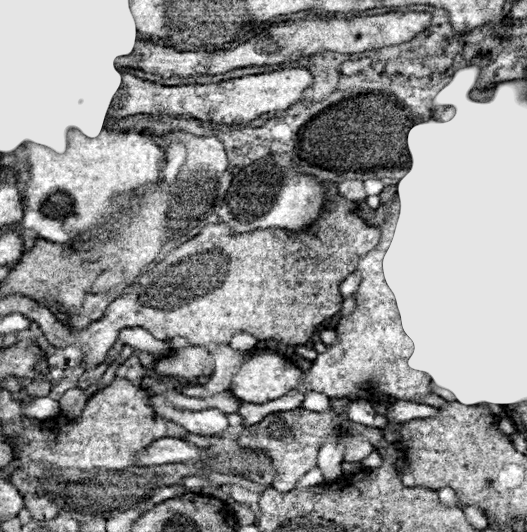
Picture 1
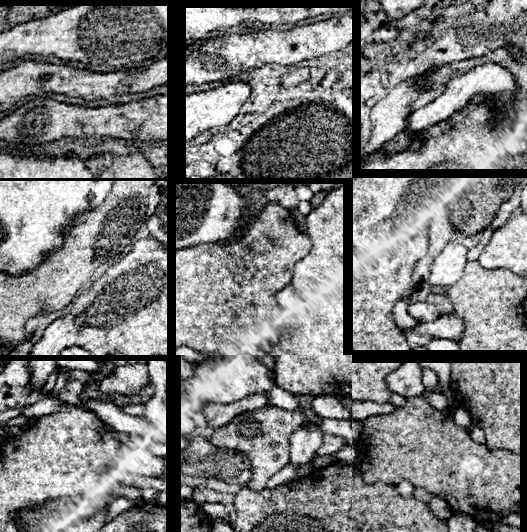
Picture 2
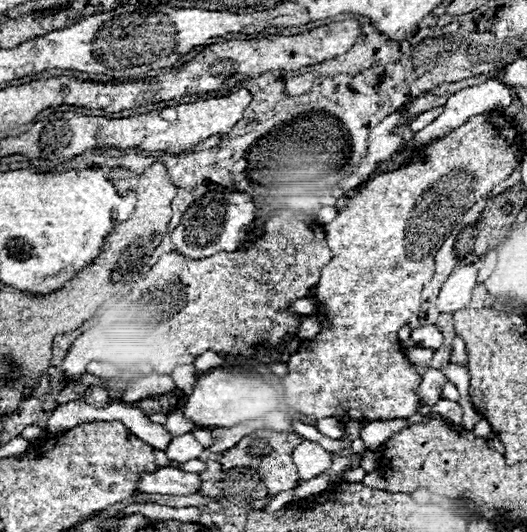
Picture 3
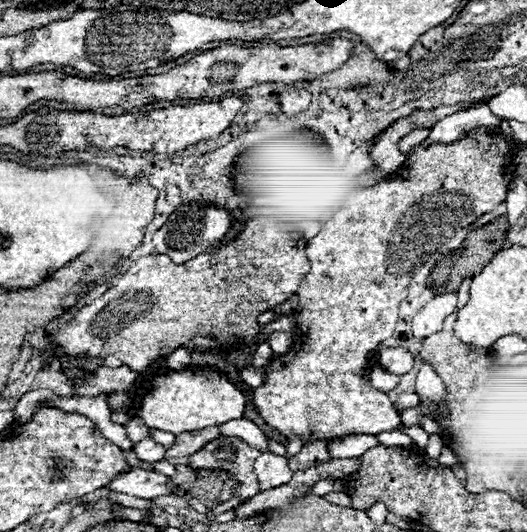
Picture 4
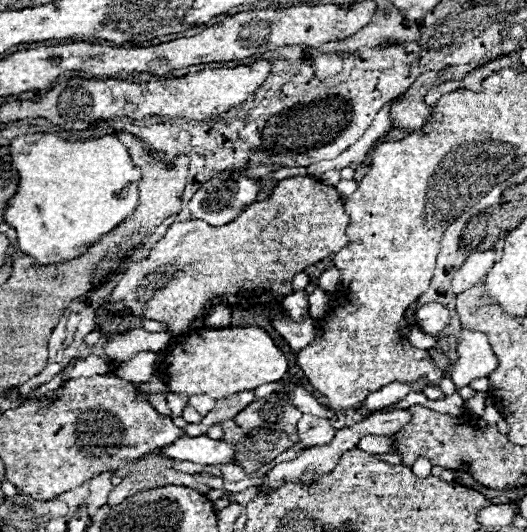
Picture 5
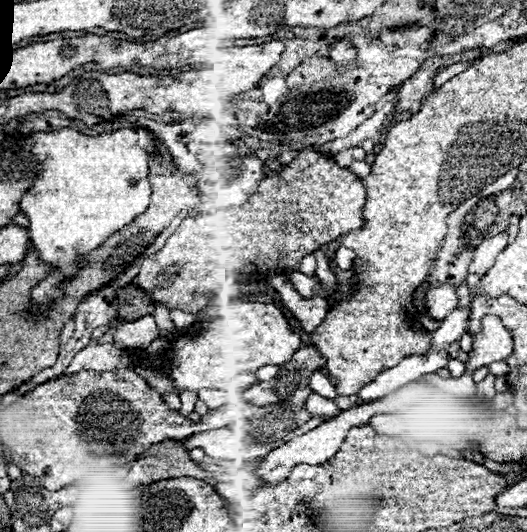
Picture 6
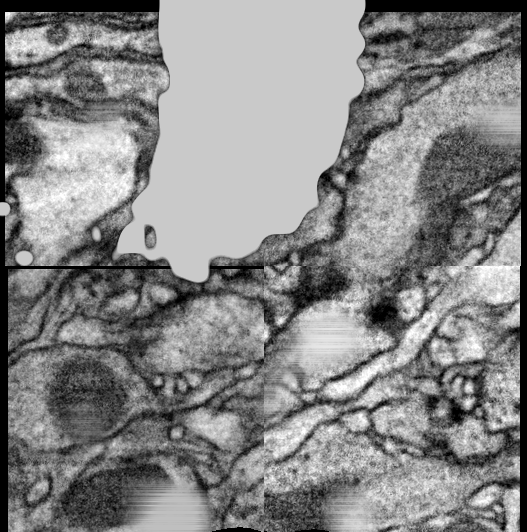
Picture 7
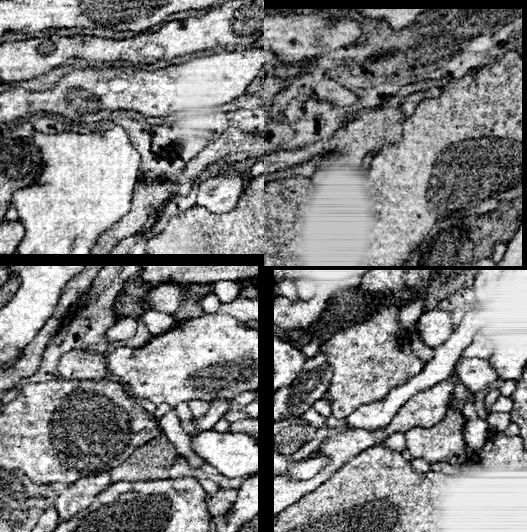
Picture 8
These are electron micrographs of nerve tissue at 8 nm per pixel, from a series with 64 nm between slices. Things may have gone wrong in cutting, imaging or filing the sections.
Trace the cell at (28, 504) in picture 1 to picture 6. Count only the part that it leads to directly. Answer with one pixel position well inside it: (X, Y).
(70, 427)

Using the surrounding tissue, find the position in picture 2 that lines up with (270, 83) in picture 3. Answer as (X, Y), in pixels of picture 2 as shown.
(268, 77)

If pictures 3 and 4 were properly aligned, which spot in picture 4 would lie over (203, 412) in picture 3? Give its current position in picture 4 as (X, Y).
(169, 416)

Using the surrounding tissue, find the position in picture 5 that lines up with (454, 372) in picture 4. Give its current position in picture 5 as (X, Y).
(494, 326)

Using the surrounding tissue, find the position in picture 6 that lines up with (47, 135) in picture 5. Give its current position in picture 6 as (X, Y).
(61, 127)

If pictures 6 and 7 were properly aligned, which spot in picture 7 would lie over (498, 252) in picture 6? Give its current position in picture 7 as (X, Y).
(472, 265)

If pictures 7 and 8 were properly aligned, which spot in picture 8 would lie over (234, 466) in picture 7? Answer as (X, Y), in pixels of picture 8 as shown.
(240, 491)

